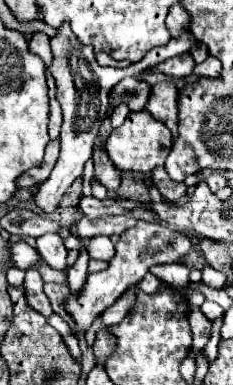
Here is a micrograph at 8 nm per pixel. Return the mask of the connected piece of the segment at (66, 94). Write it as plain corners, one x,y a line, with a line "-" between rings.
67,21
61,27
57,27
57,33
49,39
49,45
51,45
51,53
53,53
53,63
47,71
53,75
55,85
57,85
57,101
61,103
61,109
63,109
63,127
61,127
61,137
59,137
61,155
59,155
49,179
35,193
35,203
37,203
39,211
43,211
43,213
53,213
59,207
59,201
61,201
63,193
67,191
67,187
77,177
83,175
85,161
91,157
95,137
97,137
97,131
99,131
99,125
101,125
99,121
103,121
105,111
107,111
109,89
113,89
113,85
119,79
123,79
125,75
139,75
141,71
145,71
147,67
153,67
155,63
161,63
169,57
175,57
175,55
189,51
191,45
193,45
193,35
189,31
185,31
183,35
173,37
167,45
151,49
139,63
133,63
127,69
101,67
95,59
93,47
81,45

